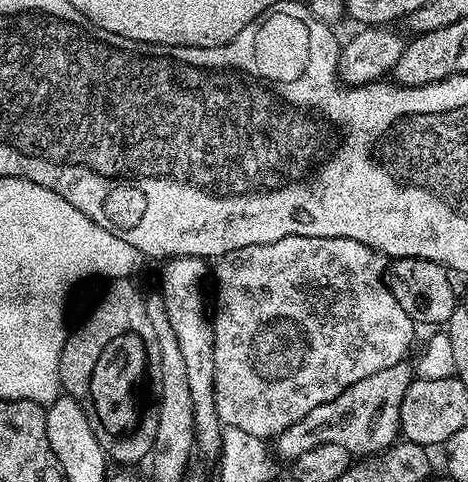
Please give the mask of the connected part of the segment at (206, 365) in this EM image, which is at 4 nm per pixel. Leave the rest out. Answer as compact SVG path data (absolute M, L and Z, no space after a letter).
M180 255L168 259L162 264L163 272L159 275L158 294L165 305L165 313L169 313L169 325L173 325L173 333L177 333L177 345L181 345L181 357L185 360L185 370L189 376L189 393L193 393L193 421L195 422L195 446L205 458L218 460L222 445L224 424L219 421L215 404L215 370L213 369L213 323L209 318L209 303L203 300L203 282L209 279L209 263L197 255Z

